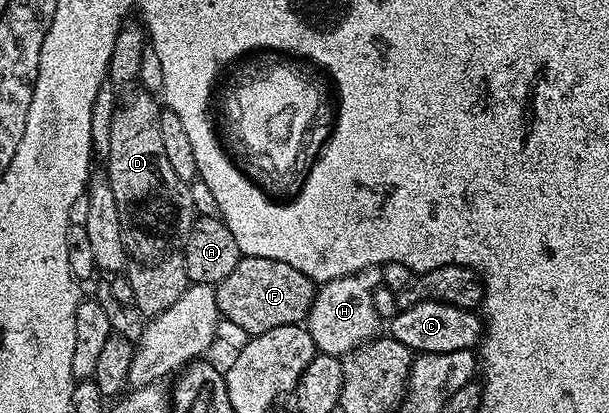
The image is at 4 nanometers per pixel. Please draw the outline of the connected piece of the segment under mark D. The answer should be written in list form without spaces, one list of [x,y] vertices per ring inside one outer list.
[[[137,88],[120,99],[111,120],[111,152],[107,159],[107,173],[115,204],[119,204],[119,224],[125,253],[134,263],[156,264],[184,247],[195,221],[195,203],[191,200],[189,183],[179,177],[163,152],[163,139],[159,129],[159,116],[163,106],[154,95]]]

